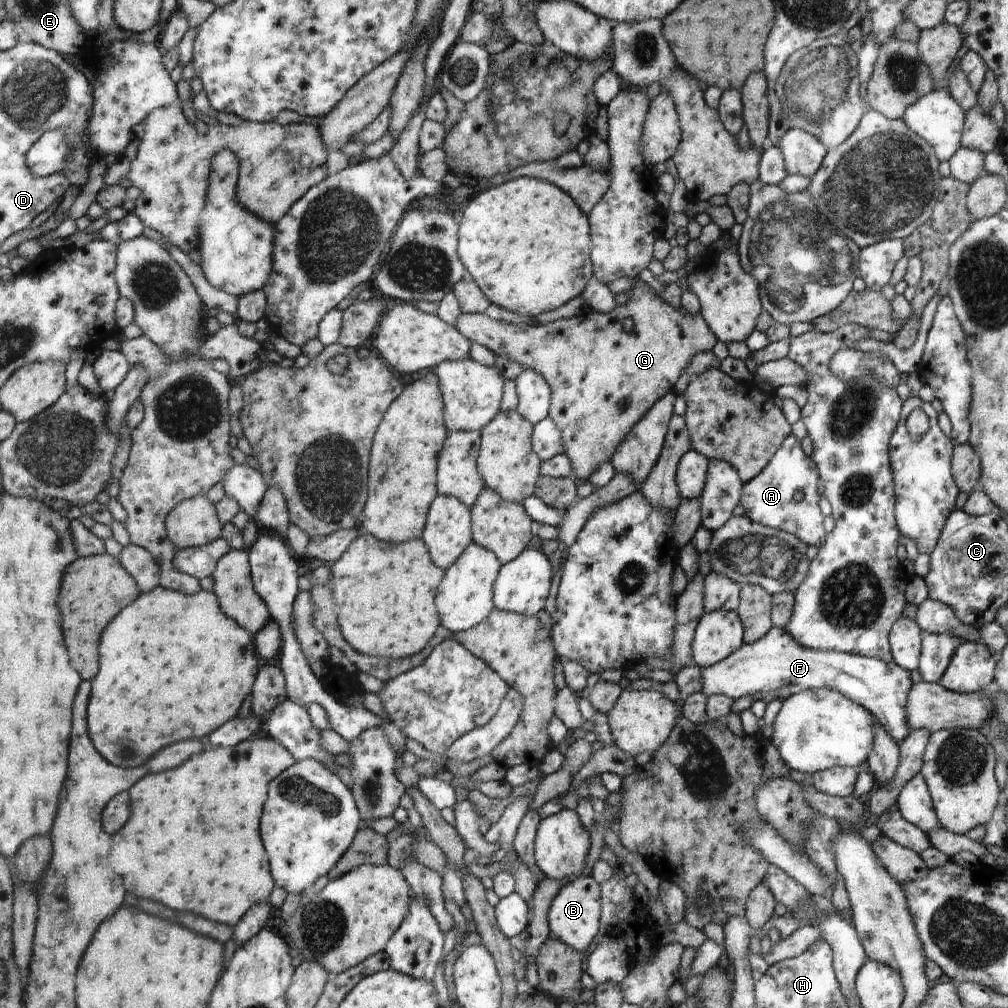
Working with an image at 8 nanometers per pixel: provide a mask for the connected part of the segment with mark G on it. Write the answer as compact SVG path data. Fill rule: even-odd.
M638 278L634 286L629 290L630 296L628 296L628 302L623 305L616 305L616 308L612 312L588 312L588 314L578 313L569 319L556 319L548 324L534 324L529 326L526 323L519 325L503 323L500 321L493 321L486 313L462 313L459 316L459 320L456 320L455 327L459 329L468 340L473 343L480 343L482 346L486 346L493 353L498 356L504 356L504 358L510 358L518 364L528 367L540 373L547 384L551 387L551 408L549 417L554 421L554 424L558 426L560 434L562 434L562 444L564 444L563 454L570 458L570 464L572 464L572 478L578 483L586 482L594 474L596 470L603 463L606 463L611 459L611 456L618 450L620 444L627 435L634 430L634 426L663 398L664 394L668 394L672 390L672 384L666 376L680 376L684 372L684 368L690 364L692 356L698 354L698 350L710 350L716 342L714 333L710 330L710 325L704 320L704 317L700 314L690 314L684 308L674 308L670 304L666 304L663 300L658 298L657 294L652 294L653 290L650 290L650 286L646 286L646 282ZM630 319L633 322L632 330L628 332L624 328L623 320Z

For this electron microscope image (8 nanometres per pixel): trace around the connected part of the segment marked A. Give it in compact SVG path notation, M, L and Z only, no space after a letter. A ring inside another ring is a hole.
M790 433L780 448L774 452L770 462L764 470L743 483L742 508L744 516L749 516L753 521L768 525L770 528L786 531L792 536L799 537L807 546L820 548L826 540L824 530L824 516L818 508L820 492L818 492L818 470L814 466L811 456L806 456L799 440ZM796 492L802 492L802 499L794 499Z

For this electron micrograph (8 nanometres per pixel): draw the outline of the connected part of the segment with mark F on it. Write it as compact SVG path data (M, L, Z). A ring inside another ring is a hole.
M772 627L766 636L752 644L743 644L726 659L714 666L701 668L702 690L704 694L726 695L736 700L752 696L755 692L777 692L786 688L793 695L808 689L820 688L837 690L845 697L863 705L871 711L880 726L891 733L899 749L911 734L908 722L908 699L914 684L909 671L900 668L899 664L884 662L879 658L853 655L836 650L816 650L806 648L791 636L785 629Z

